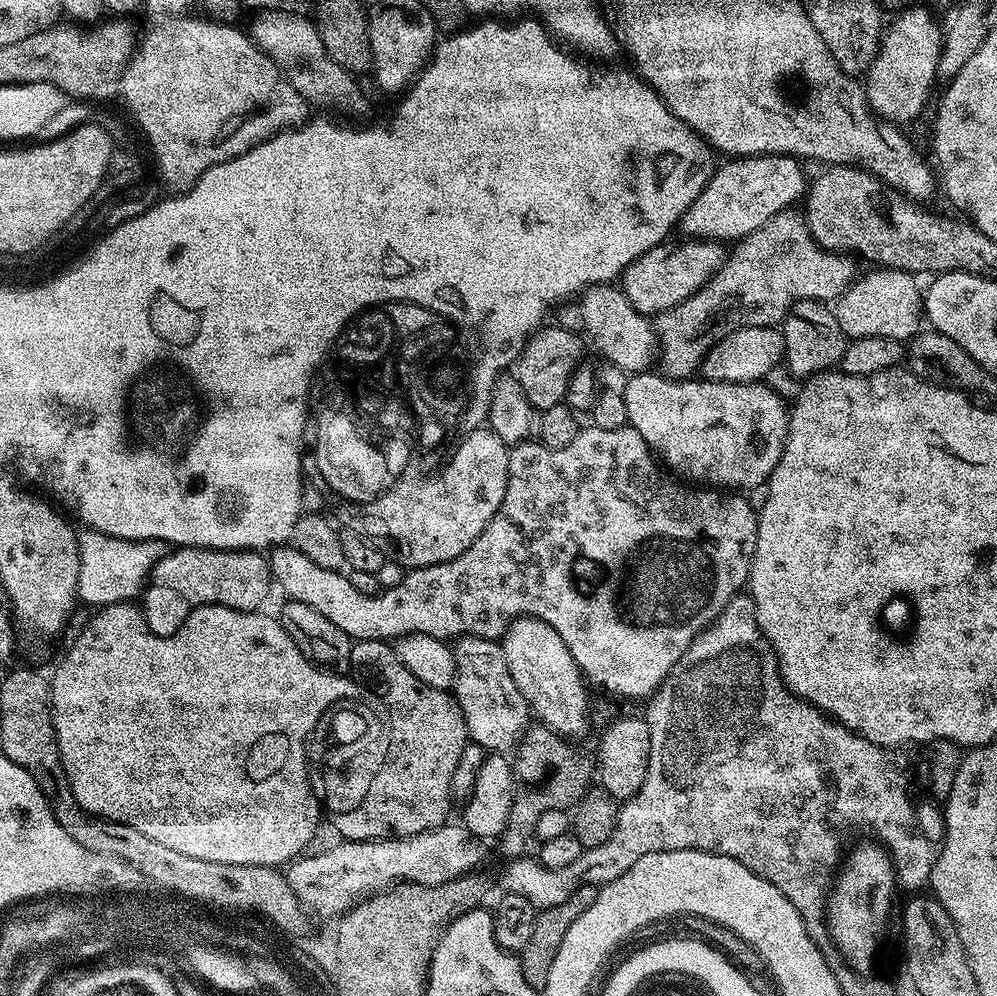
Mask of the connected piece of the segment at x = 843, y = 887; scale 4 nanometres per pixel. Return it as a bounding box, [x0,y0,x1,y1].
[826,843,898,970]

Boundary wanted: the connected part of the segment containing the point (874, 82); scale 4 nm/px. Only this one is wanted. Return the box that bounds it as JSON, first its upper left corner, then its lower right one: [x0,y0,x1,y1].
[862,8,941,126]

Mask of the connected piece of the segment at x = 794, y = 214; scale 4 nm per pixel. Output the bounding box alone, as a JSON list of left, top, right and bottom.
[655,210,858,378]

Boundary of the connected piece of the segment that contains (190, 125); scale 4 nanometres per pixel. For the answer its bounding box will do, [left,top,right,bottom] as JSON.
[123,16,310,190]

